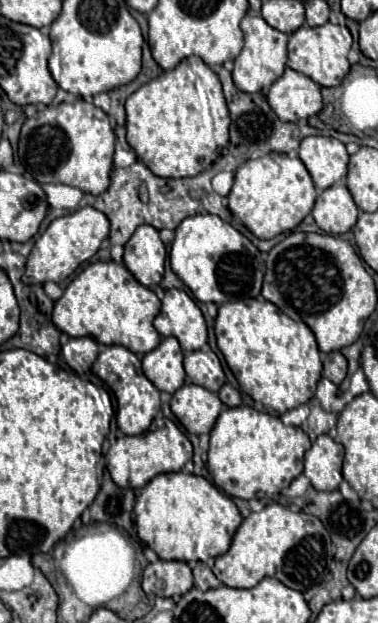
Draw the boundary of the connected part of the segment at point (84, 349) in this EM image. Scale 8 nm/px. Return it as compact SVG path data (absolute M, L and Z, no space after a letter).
M79 337L79 339L69 339L63 345L61 351L63 359L67 361L67 365L83 379L89 379L91 375L91 366L93 361L99 355L99 345L93 337Z

